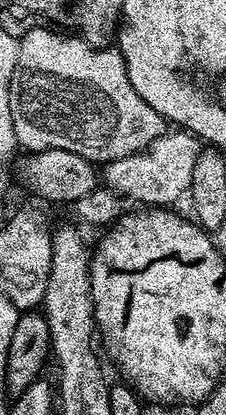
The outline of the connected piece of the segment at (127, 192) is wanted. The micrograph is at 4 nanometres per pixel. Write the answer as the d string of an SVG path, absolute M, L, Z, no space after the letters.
M183 130L161 134L147 148L137 154L103 164L103 181L119 196L124 196L140 205L172 205L175 199L189 194L195 159L200 150L197 136Z

